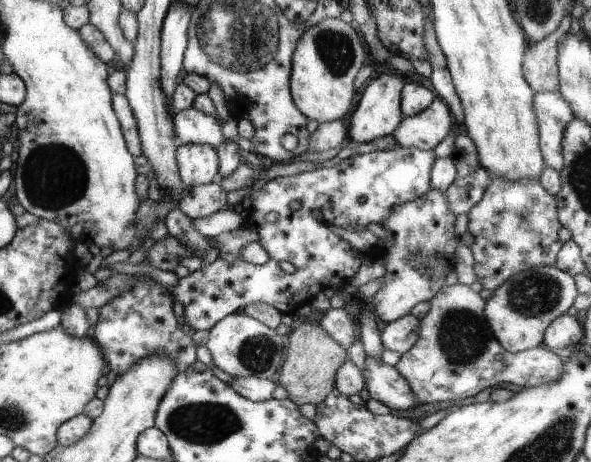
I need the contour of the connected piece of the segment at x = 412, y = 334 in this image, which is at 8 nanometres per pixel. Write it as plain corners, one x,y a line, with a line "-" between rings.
409,313
396,321
381,324
381,336
385,348
406,353
420,337
420,319

